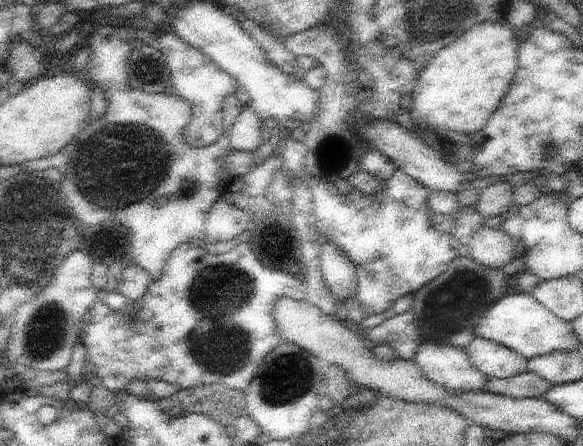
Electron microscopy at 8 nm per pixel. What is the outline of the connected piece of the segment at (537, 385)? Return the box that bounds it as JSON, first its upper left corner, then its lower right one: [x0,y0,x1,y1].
[486,372,552,400]

